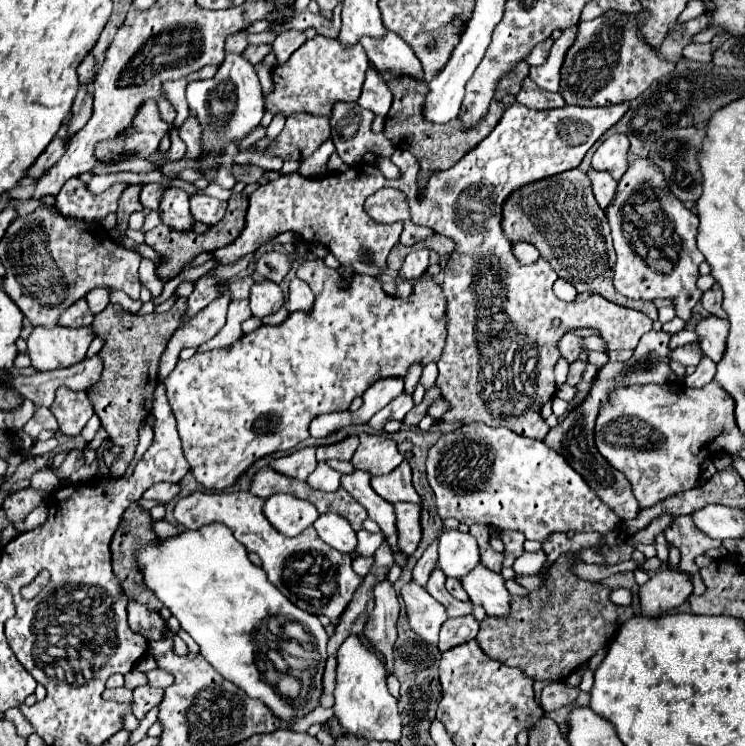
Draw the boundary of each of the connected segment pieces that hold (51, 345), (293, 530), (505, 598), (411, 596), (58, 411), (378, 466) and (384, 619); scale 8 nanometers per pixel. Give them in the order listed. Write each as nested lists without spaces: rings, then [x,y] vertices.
[[[35,327],[27,345],[35,371],[55,371],[81,363],[87,355],[95,331],[63,331],[61,327]]]
[[[285,493],[269,497],[265,501],[263,513],[269,519],[269,523],[287,537],[299,535],[303,529],[313,525],[313,521],[319,517],[317,509],[309,501]]]
[[[477,565],[467,577],[461,579],[463,589],[475,605],[481,605],[489,617],[509,617],[511,593],[499,573]]]
[[[407,583],[401,589],[401,597],[405,603],[405,611],[407,611],[411,629],[419,637],[423,637],[427,643],[437,645],[439,629],[443,621],[447,619],[445,607],[437,599],[433,599],[425,587],[417,583]]]
[[[67,387],[57,389],[57,397],[51,405],[51,411],[59,421],[59,429],[71,437],[79,435],[81,429],[91,419],[91,415],[95,413],[93,403],[89,401],[87,393],[71,391]]]
[[[361,433],[359,441],[361,445],[351,459],[357,469],[367,471],[371,475],[387,475],[397,469],[397,465],[401,465],[403,455],[397,451],[393,439],[387,439],[385,435]]]
[[[385,579],[375,587],[375,607],[365,623],[365,639],[367,643],[385,655],[387,673],[393,675],[393,645],[397,639],[397,617],[399,617],[399,601],[393,585]]]

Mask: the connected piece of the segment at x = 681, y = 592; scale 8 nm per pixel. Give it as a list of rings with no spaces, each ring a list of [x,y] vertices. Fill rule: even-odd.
[[[661,569],[645,585],[639,587],[641,615],[663,617],[667,611],[683,605],[691,591],[693,585],[689,581],[689,575]]]

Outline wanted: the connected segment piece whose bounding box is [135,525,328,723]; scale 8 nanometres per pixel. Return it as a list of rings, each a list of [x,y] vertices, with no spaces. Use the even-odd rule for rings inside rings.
[[[205,525],[199,531],[185,531],[173,539],[161,539],[159,543],[147,545],[135,553],[135,559],[143,571],[145,585],[157,595],[165,607],[179,619],[181,627],[201,647],[201,655],[221,673],[227,681],[235,683],[249,697],[259,699],[267,709],[281,721],[293,723],[319,705],[323,695],[322,677],[327,654],[327,633],[321,621],[307,611],[295,607],[275,585],[271,585],[261,567],[255,567],[245,547],[233,537],[225,525]],[[283,615],[305,627],[315,639],[316,649],[321,656],[312,688],[303,707],[289,705],[271,685],[267,685],[255,663],[255,633],[261,623],[269,617]]]

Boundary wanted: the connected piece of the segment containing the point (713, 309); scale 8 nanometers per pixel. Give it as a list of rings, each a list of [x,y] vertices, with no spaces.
[[[709,289],[703,293],[701,297],[701,303],[703,303],[703,309],[719,319],[727,319],[727,313],[721,309],[721,299],[723,299],[723,293],[721,289]]]

